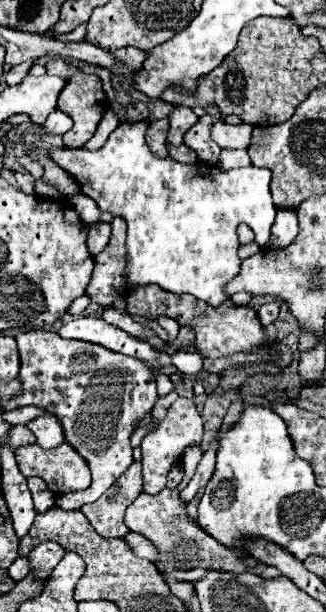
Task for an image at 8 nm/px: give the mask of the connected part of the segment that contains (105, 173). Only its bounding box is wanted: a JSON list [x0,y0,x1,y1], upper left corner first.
[50,122,276,306]

